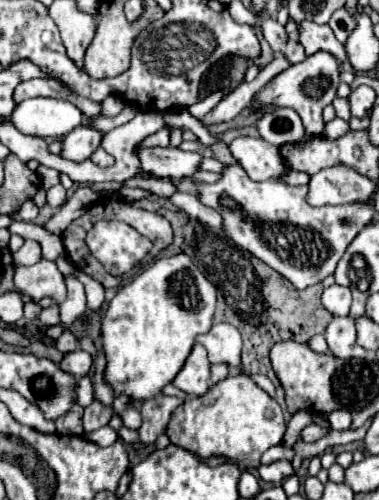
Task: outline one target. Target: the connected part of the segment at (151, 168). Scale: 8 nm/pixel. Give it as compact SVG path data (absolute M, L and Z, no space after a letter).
M152 147L152 151L134 153L140 169L158 177L186 177L192 175L202 159L200 153L186 153L174 147Z

